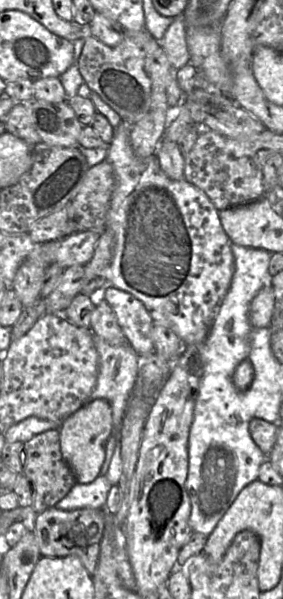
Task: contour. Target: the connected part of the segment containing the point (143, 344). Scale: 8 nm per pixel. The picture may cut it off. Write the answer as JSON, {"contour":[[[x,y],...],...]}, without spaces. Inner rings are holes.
{"contour":[[[108,285],[104,300],[112,307],[126,341],[142,357],[155,350],[152,340],[154,321],[144,304],[132,294]]]}

